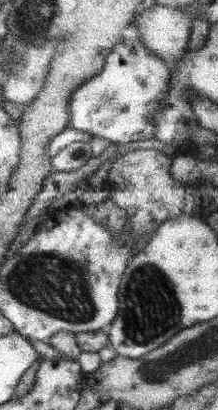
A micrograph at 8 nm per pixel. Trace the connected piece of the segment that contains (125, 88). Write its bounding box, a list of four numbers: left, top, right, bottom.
[71,36,169,144]

